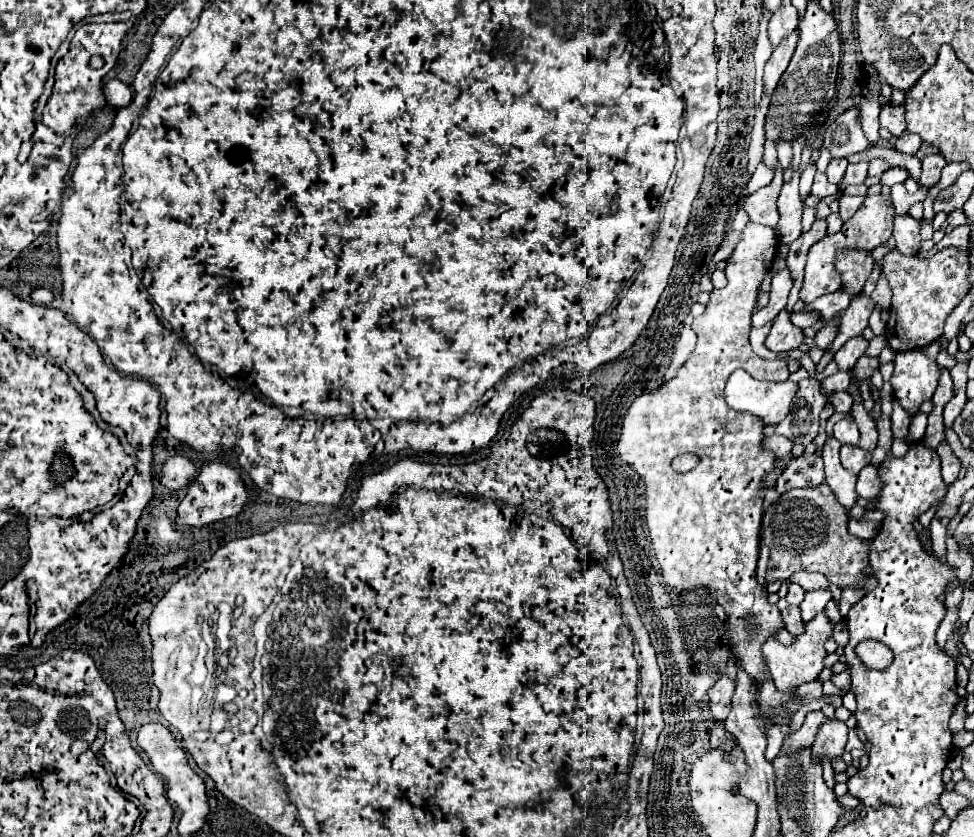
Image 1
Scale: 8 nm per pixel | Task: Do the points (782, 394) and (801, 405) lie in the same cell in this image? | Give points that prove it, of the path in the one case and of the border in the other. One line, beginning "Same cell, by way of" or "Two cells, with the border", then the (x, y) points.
Two cells, with the border (776, 425), (788, 415), (792, 400), (796, 397), (796, 392), (799, 390), (798, 383)

